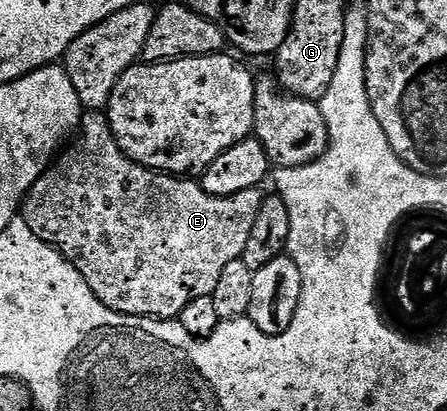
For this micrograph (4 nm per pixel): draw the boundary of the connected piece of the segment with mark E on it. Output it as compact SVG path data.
M86 111L83 112L80 132L77 134L76 140L55 160L42 178L30 188L30 194L26 196L26 200L20 206L20 217L21 220L28 223L28 227L32 227L32 231L41 241L55 246L58 252L72 263L72 267L76 267L76 271L80 271L80 275L84 275L84 283L88 283L88 287L92 287L96 299L100 299L100 303L104 303L104 307L129 317L174 319L182 314L184 307L188 307L188 303L192 303L192 299L211 296L216 282L220 280L220 271L224 271L224 267L228 267L228 263L241 258L244 246L248 243L248 235L256 223L256 215L260 215L264 196L263 190L257 188L240 191L240 195L232 195L231 197L209 197L197 180L186 180L190 179L159 173L152 169L146 169L143 165L137 165L127 153L122 152L117 139L114 138L114 132L110 129L109 120L101 112Z

